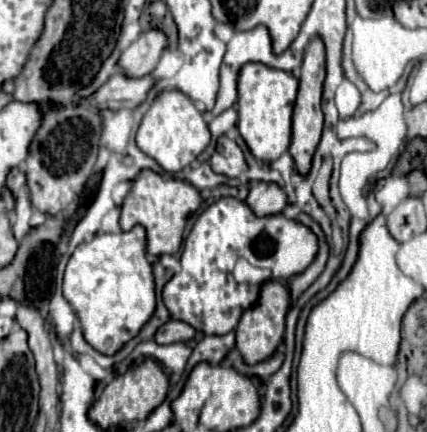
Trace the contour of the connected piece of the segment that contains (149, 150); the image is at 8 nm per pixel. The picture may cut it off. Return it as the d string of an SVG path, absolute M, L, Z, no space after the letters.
M161 91L149 111L143 115L141 125L137 129L137 147L153 157L165 171L177 173L191 165L191 161L209 145L209 129L201 115L201 111L193 105L187 95L181 91Z

